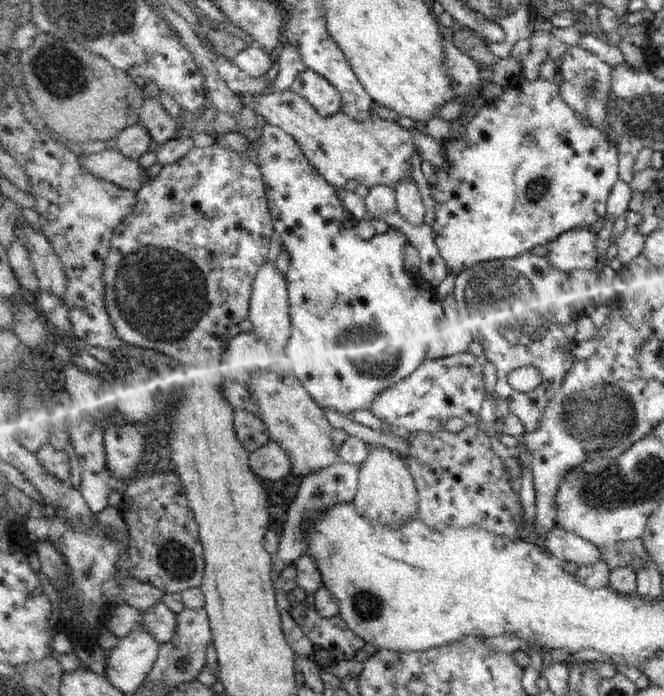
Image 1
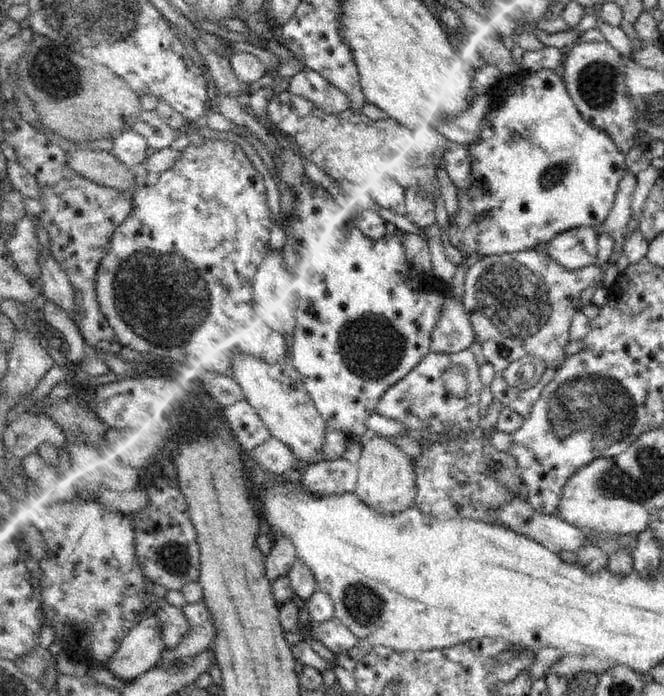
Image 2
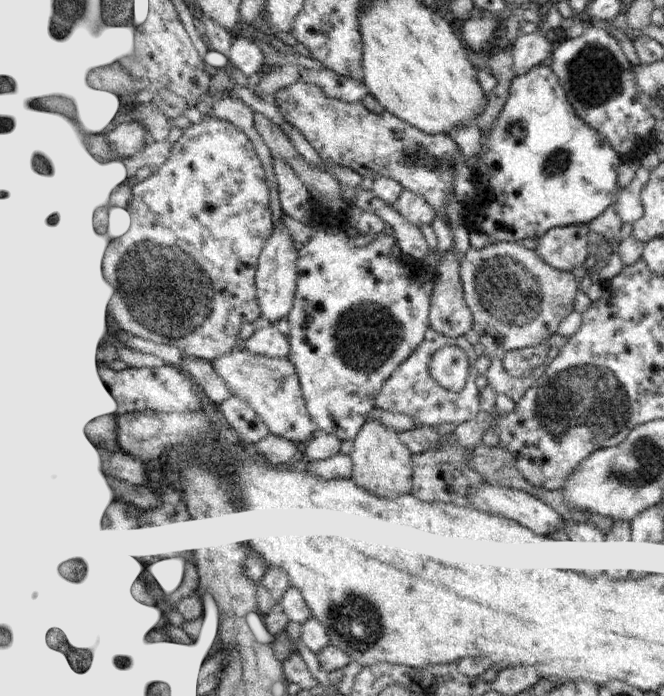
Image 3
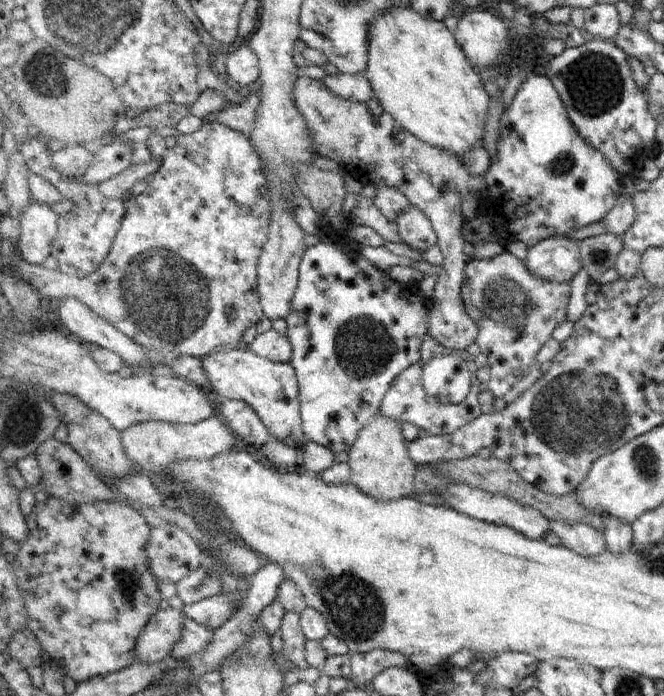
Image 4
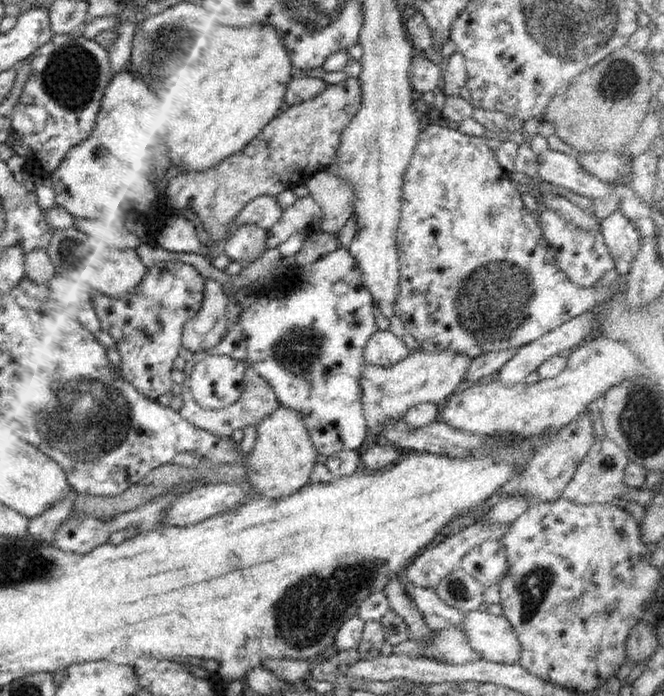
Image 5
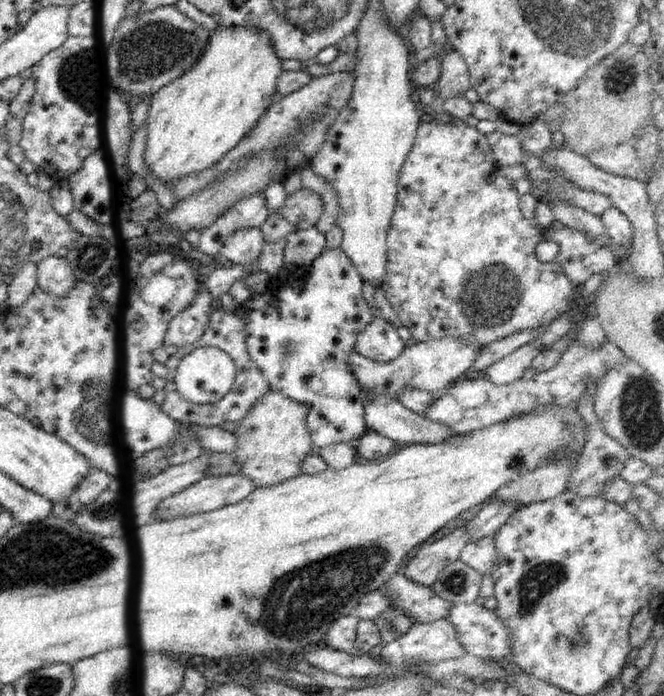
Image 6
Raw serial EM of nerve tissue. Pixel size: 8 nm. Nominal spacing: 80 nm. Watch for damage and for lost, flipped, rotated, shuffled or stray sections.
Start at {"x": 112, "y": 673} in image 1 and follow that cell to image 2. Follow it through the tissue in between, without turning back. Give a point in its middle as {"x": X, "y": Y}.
{"x": 142, "y": 649}

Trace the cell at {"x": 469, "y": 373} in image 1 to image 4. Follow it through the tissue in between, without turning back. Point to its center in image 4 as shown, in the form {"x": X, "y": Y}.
{"x": 408, "y": 401}

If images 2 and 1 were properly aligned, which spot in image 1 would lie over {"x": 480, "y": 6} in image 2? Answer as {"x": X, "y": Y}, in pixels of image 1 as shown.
{"x": 478, "y": 4}

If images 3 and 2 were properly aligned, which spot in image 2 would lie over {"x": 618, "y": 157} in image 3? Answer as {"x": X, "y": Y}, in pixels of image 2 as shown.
{"x": 622, "y": 162}

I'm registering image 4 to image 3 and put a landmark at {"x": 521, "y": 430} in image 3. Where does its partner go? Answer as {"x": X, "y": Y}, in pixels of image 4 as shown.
{"x": 521, "y": 441}

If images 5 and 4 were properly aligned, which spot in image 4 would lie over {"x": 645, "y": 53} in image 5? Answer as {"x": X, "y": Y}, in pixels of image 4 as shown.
{"x": 15, "y": 47}

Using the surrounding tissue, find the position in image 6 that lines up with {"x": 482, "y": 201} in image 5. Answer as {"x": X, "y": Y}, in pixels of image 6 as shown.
{"x": 477, "y": 196}

